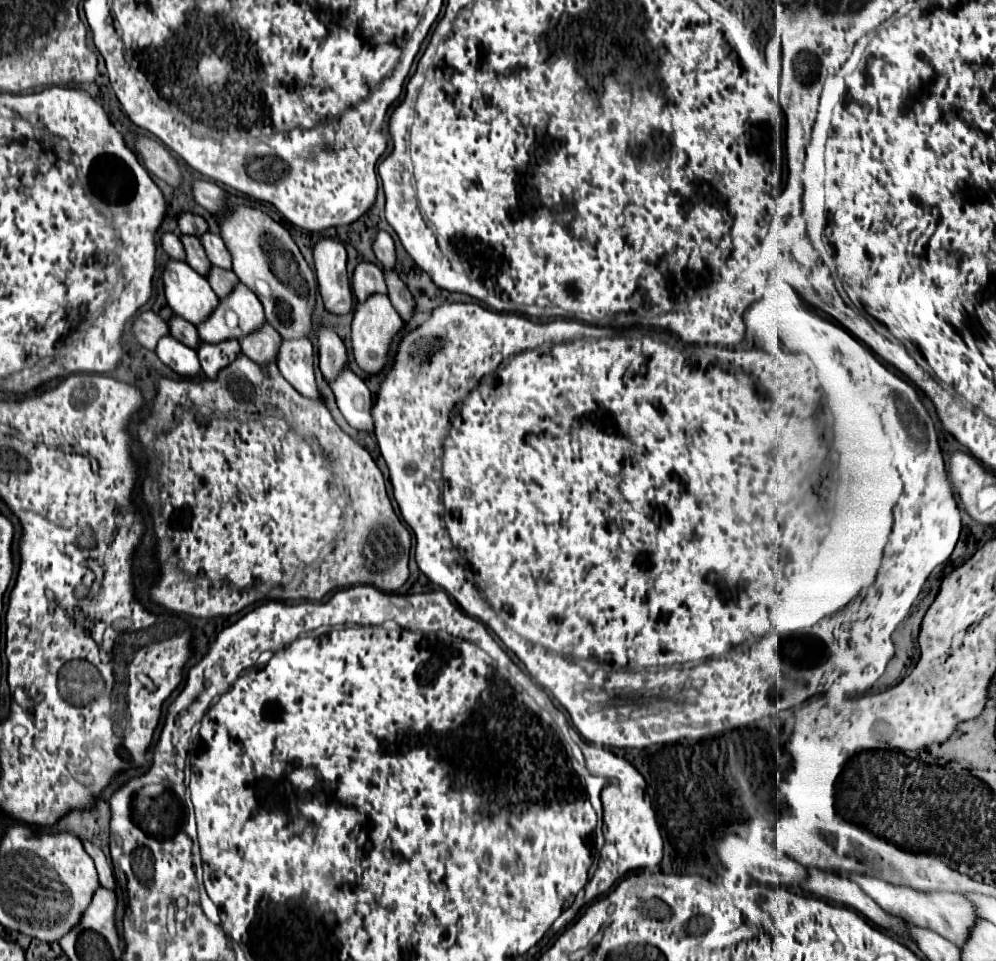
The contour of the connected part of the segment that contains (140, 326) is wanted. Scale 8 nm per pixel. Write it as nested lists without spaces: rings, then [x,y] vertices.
[[[142,311],[134,317],[134,323],[132,323],[132,335],[134,339],[146,347],[146,349],[154,349],[158,339],[162,335],[168,335],[168,325],[166,321],[162,321],[156,313],[152,311]]]

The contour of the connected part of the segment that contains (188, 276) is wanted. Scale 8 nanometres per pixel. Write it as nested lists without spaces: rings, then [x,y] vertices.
[[[168,261],[162,273],[164,295],[172,311],[190,323],[200,323],[218,305],[218,297],[208,287],[206,277],[198,275],[184,261]]]

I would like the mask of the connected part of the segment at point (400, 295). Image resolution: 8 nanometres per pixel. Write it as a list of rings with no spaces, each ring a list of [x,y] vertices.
[[[384,269],[384,281],[386,281],[386,287],[388,287],[388,297],[394,305],[394,309],[400,313],[400,317],[404,321],[408,321],[408,317],[412,315],[414,311],[414,299],[410,295],[410,291],[406,289],[406,285],[400,281],[400,277],[392,271],[386,271]]]

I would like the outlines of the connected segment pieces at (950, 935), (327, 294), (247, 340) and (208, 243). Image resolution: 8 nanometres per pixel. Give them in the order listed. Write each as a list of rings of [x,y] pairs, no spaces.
[[[842,873],[844,877],[852,879],[854,883],[860,885],[860,889],[864,893],[868,893],[868,897],[872,897],[886,913],[892,913],[896,917],[902,917],[904,921],[910,921],[918,927],[924,927],[924,929],[932,929],[936,931],[938,935],[950,939],[952,943],[956,945],[962,945],[964,939],[968,937],[968,931],[974,923],[976,913],[972,909],[972,905],[958,893],[938,893],[938,891],[916,891],[912,887],[904,887],[904,885],[892,885],[892,883],[886,883],[878,877],[872,877],[872,875],[860,875],[860,873]]]
[[[334,239],[314,243],[314,271],[318,291],[330,313],[344,315],[352,311],[352,289],[346,273],[346,249]]]
[[[264,323],[258,331],[238,339],[240,343],[240,349],[246,357],[250,357],[252,361],[256,363],[268,363],[268,361],[274,361],[276,357],[276,347],[280,343],[280,335],[276,333],[274,327],[270,327],[270,323]]]
[[[204,233],[198,237],[202,247],[206,249],[206,255],[210,259],[212,265],[216,267],[222,267],[222,269],[232,269],[232,261],[230,261],[230,255],[224,247],[224,241],[220,239],[220,235],[214,235],[214,233]]]

